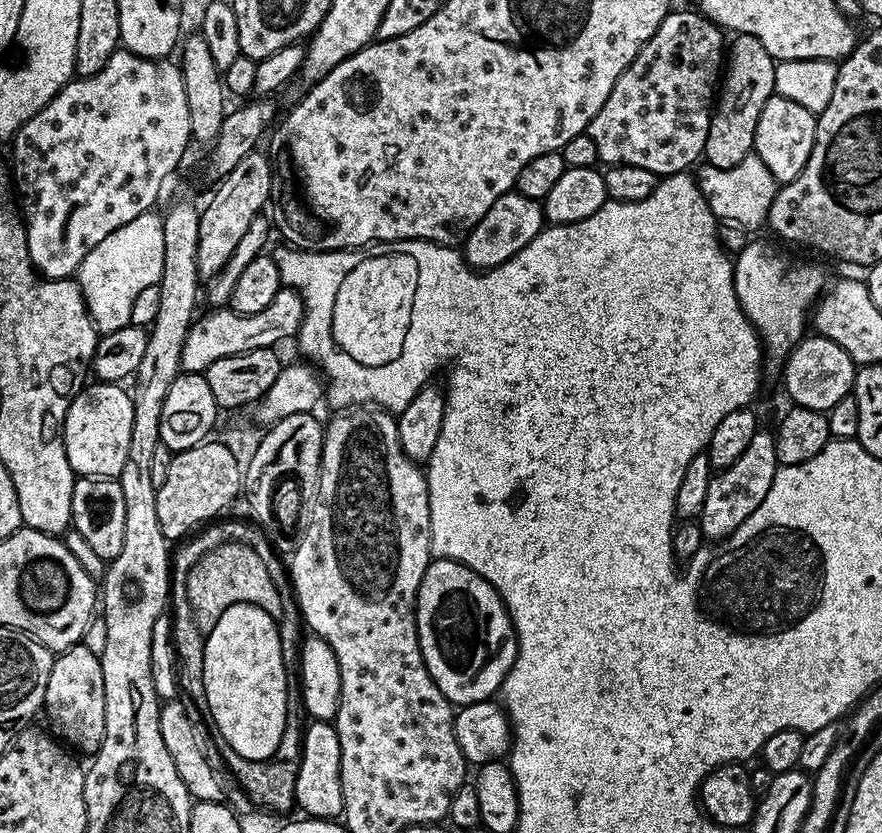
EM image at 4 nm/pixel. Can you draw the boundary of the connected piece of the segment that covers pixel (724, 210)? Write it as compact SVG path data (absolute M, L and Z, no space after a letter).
M753 154L742 158L742 162L738 162L738 166L730 166L730 170L707 166L701 168L701 172L698 172L698 183L710 210L716 215L717 221L729 220L730 223L741 224L744 228L756 228L759 224L763 225L767 221L768 211L776 197L778 185L774 174L770 174L770 170L766 168L766 162L762 162L760 156Z

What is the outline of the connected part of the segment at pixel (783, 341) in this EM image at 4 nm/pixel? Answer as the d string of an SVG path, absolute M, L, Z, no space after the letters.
M752 240L737 256L732 270L734 290L742 310L760 336L766 364L779 369L804 339L810 313L825 291L824 272L816 264L799 264L764 240Z

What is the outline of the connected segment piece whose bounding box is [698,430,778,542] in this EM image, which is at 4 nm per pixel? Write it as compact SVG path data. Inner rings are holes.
M758 430L754 434L754 438L750 438L745 452L738 457L738 462L734 462L734 466L716 472L711 477L709 489L706 490L705 504L702 506L698 517L698 523L705 541L717 540L717 542L723 542L728 539L730 534L734 534L734 530L738 530L738 526L742 526L742 522L746 522L746 518L750 514L754 514L754 510L758 510L758 506L762 506L766 494L770 494L770 486L776 481L777 471L776 437L771 431Z

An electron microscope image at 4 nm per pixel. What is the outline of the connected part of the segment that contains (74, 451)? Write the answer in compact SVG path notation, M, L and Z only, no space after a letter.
M93 382L80 389L79 394L72 400L64 419L64 445L66 458L73 472L81 476L110 476L119 477L126 454L130 454L130 430L134 430L134 406L131 395L122 390L119 383Z

